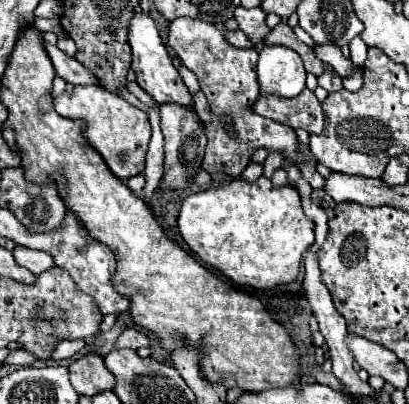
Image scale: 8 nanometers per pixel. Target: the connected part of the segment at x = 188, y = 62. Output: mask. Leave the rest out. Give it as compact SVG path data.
M175 18L169 26L169 46L181 58L181 62L197 76L203 94L209 100L213 116L229 116L233 122L233 132L229 134L223 126L221 118L213 118L207 124L207 150L203 158L203 168L213 172L225 172L229 176L239 176L245 166L251 162L251 156L259 148L267 150L283 150L287 160L293 164L303 162L305 158L297 152L297 134L293 128L279 124L275 120L267 120L259 116L253 106L259 98L259 84L255 74L257 50L241 50L227 42L225 26L209 24L193 18Z

